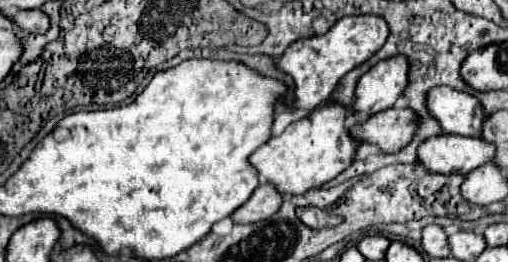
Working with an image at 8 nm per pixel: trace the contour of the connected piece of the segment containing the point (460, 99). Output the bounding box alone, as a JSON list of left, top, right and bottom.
[426,86,486,136]

